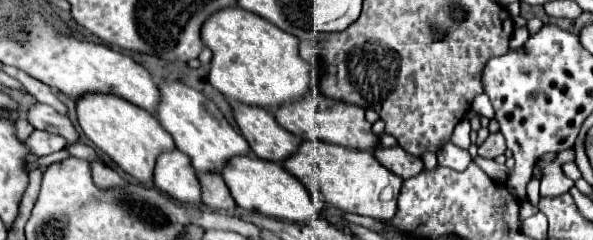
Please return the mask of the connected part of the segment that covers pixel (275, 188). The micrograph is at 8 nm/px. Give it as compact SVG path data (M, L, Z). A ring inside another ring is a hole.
M242 156L232 158L226 162L226 170L222 170L222 178L230 188L232 198L236 200L238 208L244 212L258 212L268 218L288 220L288 222L306 222L314 214L322 210L322 204L312 198L308 188L278 162L266 162L256 156Z

